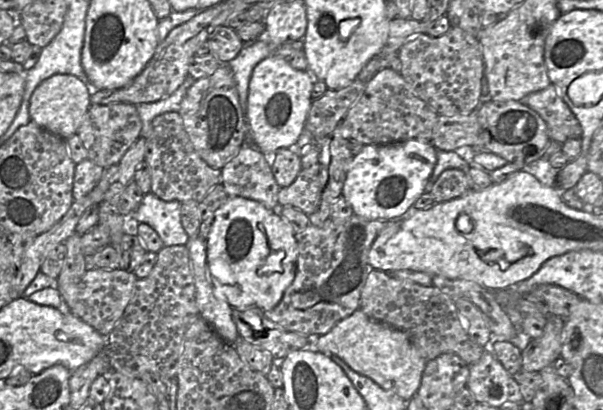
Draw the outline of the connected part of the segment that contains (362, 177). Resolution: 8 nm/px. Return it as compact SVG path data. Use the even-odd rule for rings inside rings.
M407 140L404 142L397 142L391 144L369 144L364 145L361 151L355 155L349 165L346 179L342 189L342 196L352 206L354 215L362 217L366 220L380 220L380 219L399 219L405 215L410 208L414 206L415 201L425 192L425 187L429 181L434 167L437 162L437 149L427 141Z

